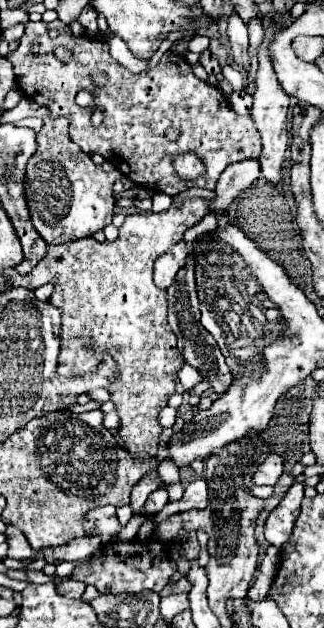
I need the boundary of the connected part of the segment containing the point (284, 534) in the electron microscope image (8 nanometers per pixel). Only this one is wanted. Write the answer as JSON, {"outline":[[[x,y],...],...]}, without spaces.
{"outline":[[[294,483],[286,495],[282,497],[280,505],[268,515],[266,519],[266,539],[274,547],[282,547],[294,529],[294,521],[298,519],[300,503],[304,497],[302,483]]]}

